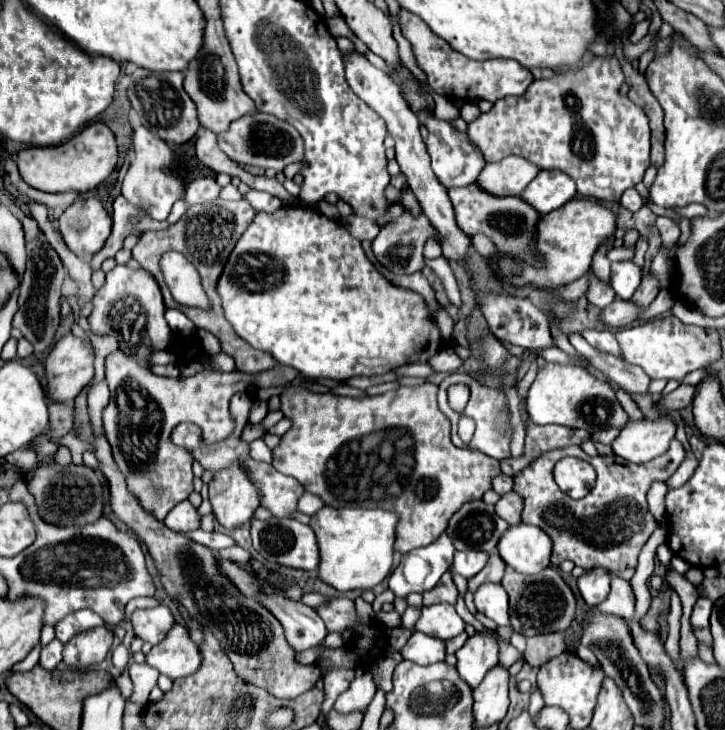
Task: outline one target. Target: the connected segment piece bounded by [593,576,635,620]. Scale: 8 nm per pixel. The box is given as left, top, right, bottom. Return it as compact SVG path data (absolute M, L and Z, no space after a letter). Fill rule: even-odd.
M615 576L611 580L611 592L609 592L607 600L593 606L593 608L631 620L633 612L635 612L635 594L633 594L633 588L631 588L629 580L623 580L619 576Z

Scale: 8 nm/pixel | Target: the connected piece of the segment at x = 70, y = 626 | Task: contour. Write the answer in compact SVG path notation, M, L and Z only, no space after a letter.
M87 608L81 610L81 612L73 612L69 616L65 616L57 626L55 626L55 632L57 632L57 638L65 644L67 640L71 640L75 634L83 632L83 630L89 630L89 628L95 628L95 626L103 626L105 622L101 620L101 616L97 616L97 612L89 612Z

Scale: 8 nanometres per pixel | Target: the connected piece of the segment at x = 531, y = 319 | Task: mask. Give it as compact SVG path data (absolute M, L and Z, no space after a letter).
M487 294L487 296L483 296L483 314L489 322L491 332L499 340L507 340L511 344L517 344L517 346L523 346L529 350L553 346L545 314L539 308L535 308L529 300L513 298L513 296L505 296L505 294Z

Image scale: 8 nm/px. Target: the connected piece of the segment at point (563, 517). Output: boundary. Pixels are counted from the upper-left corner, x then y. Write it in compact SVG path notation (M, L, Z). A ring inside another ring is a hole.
M677 438L672 439L669 450L663 456L657 456L655 460L645 464L631 464L613 454L591 458L585 456L585 452L579 446L567 446L561 450L545 452L541 458L537 458L531 466L527 466L515 476L515 492L519 492L525 498L523 522L539 526L551 536L551 564L555 566L559 566L563 560L571 560L575 562L575 566L581 566L585 570L593 566L603 566L611 572L635 568L641 548L657 528L657 522L649 512L647 492L653 482L667 482L684 457L685 448ZM565 456L587 460L589 464L593 464L597 472L595 488L589 492L589 496L581 500L573 500L571 496L561 492L553 478L555 462L559 462Z

